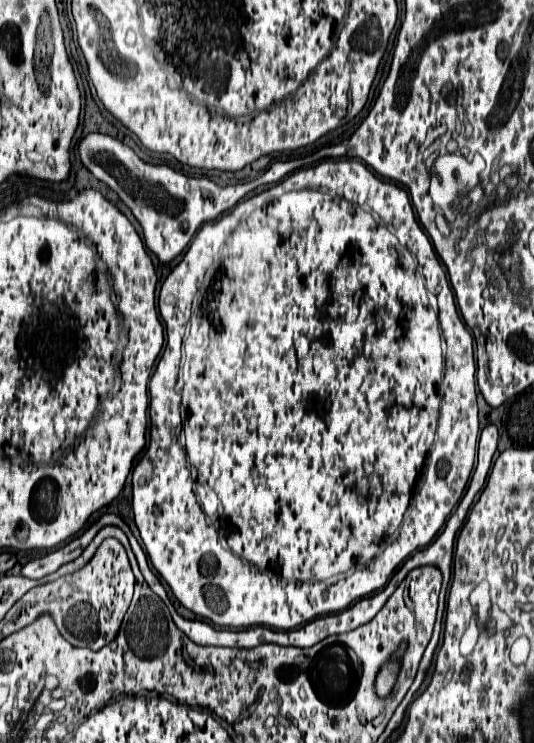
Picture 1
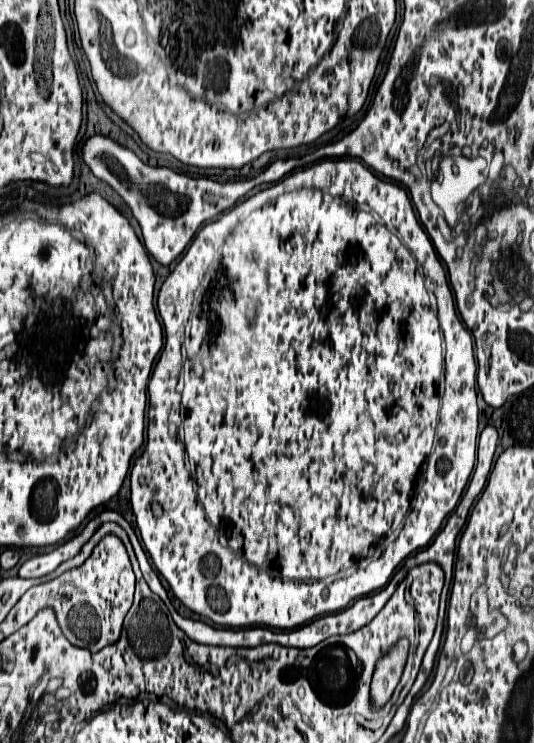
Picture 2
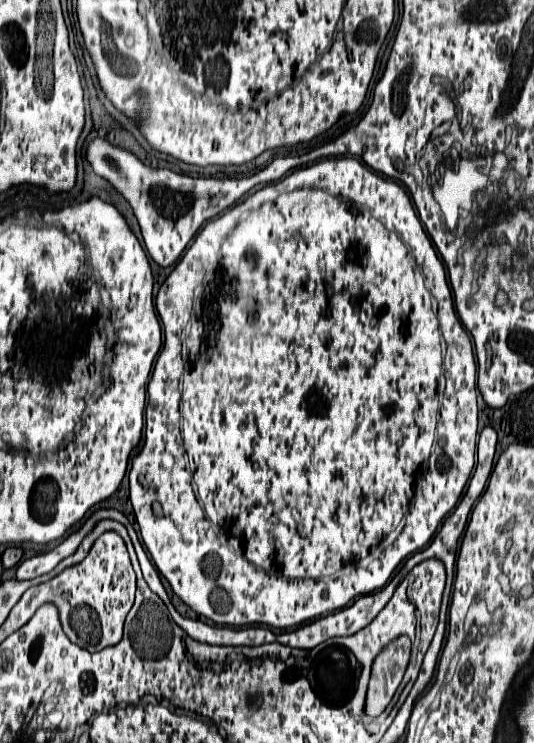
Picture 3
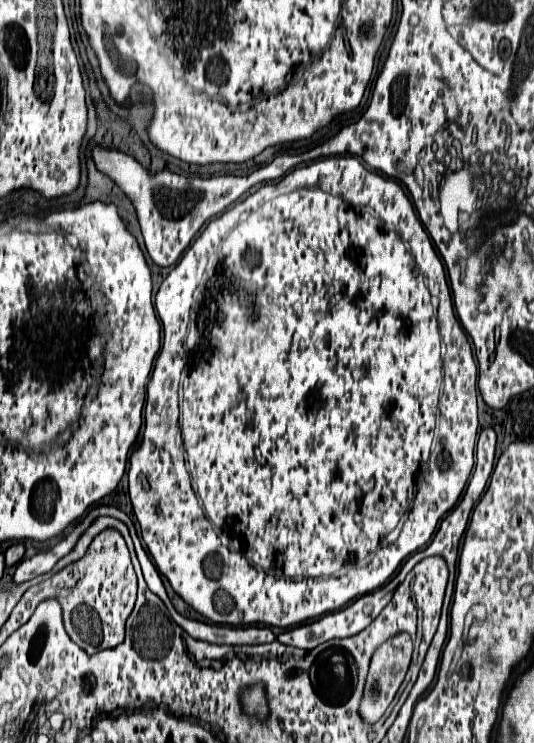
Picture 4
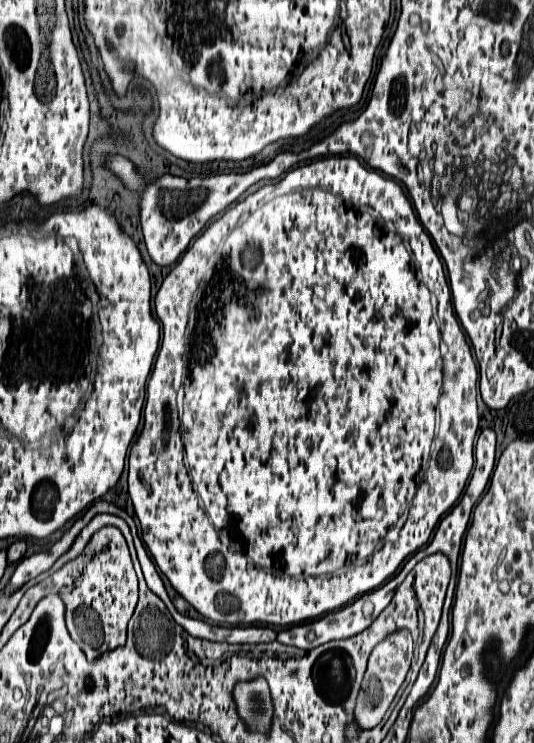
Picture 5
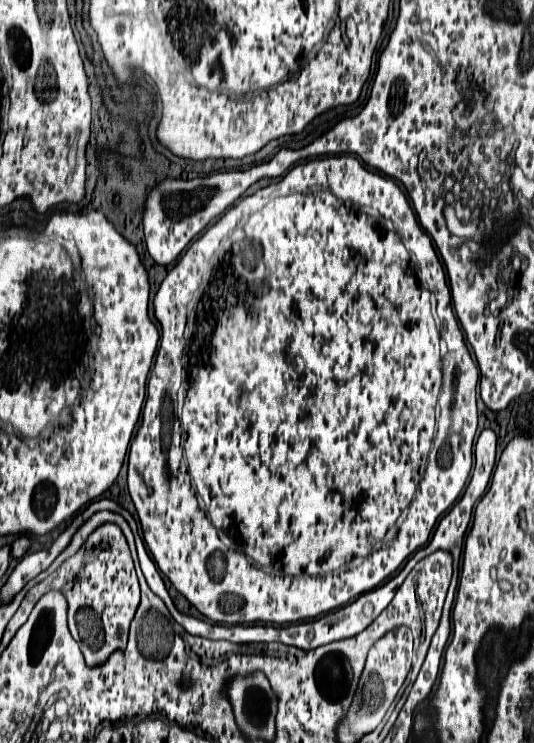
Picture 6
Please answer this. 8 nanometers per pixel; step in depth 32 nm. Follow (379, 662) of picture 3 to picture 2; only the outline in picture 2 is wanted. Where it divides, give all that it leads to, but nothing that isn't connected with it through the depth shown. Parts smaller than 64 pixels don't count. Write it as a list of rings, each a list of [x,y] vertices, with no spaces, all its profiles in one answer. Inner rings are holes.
[[[400,638],[396,646],[392,646],[380,658],[380,664],[376,664],[376,672],[370,684],[370,702],[374,708],[382,708],[390,700],[394,688],[398,686],[404,666],[406,666],[408,648],[410,648],[408,638]]]

